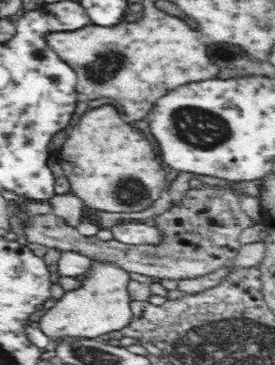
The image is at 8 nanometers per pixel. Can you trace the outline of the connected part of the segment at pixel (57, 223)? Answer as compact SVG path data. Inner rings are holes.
M204 184L200 189L189 189L182 197L180 206L175 205L152 219L155 226L166 236L157 246L128 245L115 239L103 241L97 235L83 236L52 212L29 219L31 222L23 222L24 233L29 242L60 251L77 252L91 261L114 262L129 273L137 272L156 280L169 278L177 281L203 276L228 265L244 245L237 240L239 235L255 223L241 209L239 197L233 190L208 184Z

